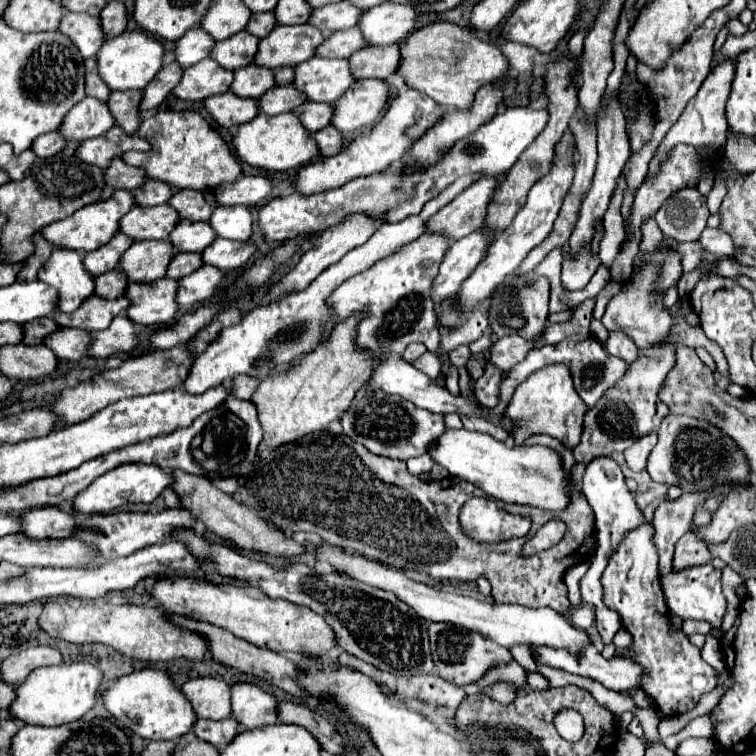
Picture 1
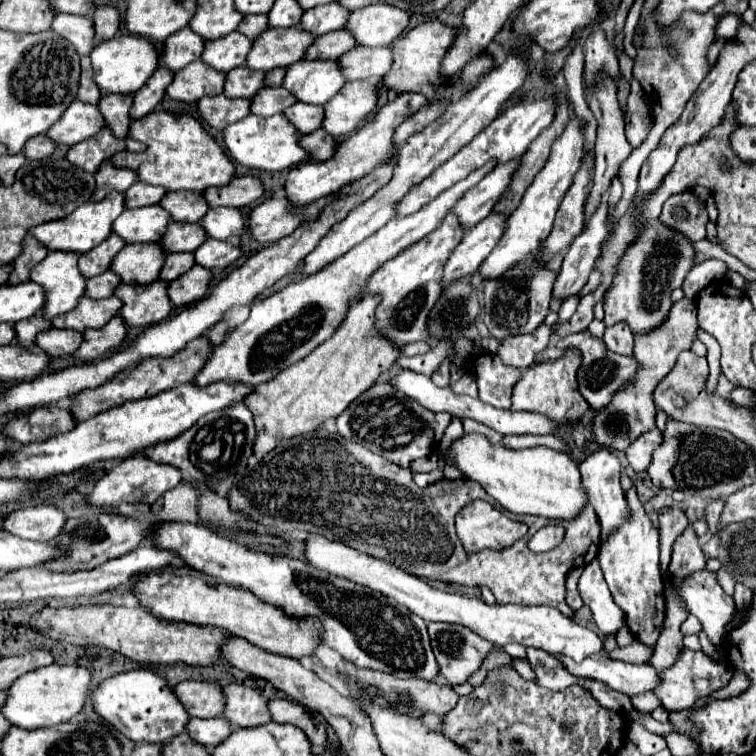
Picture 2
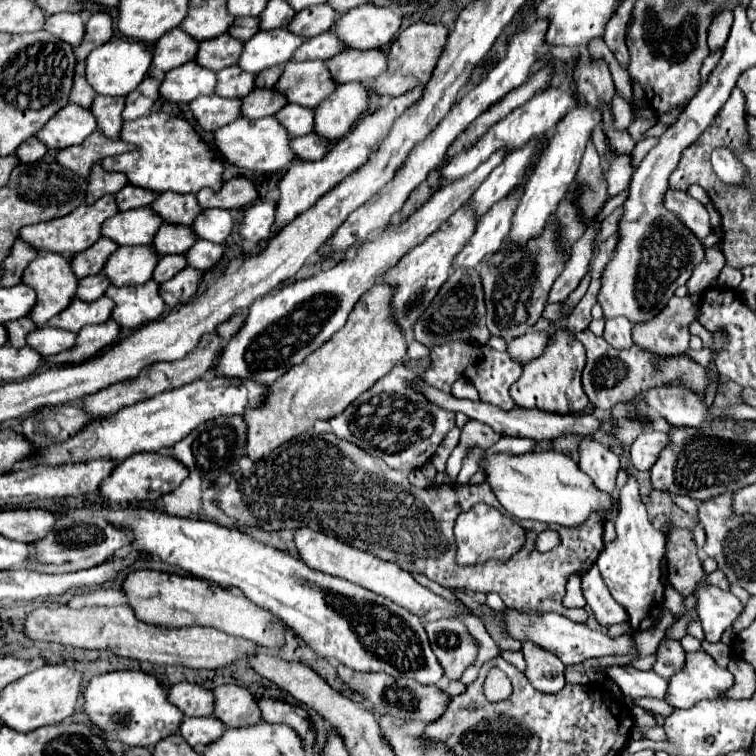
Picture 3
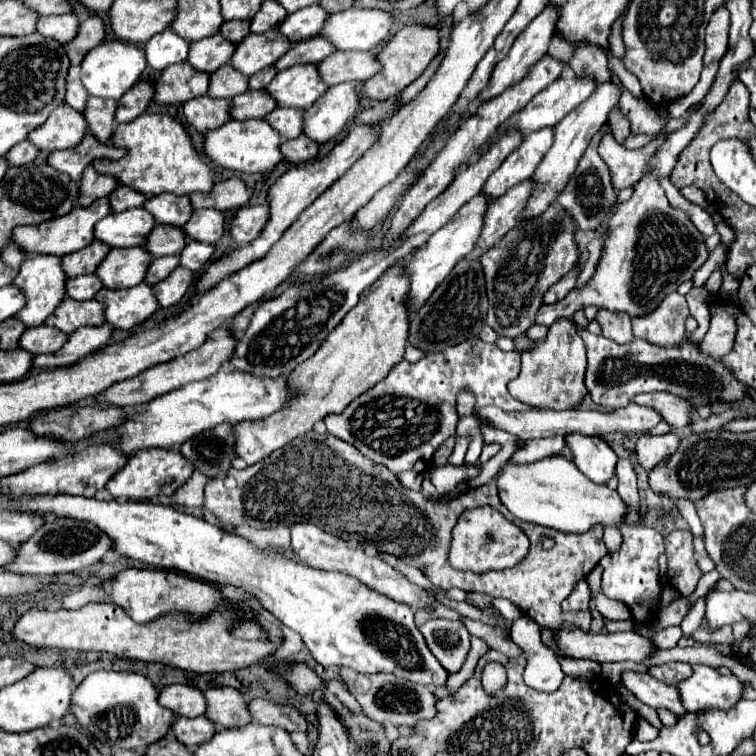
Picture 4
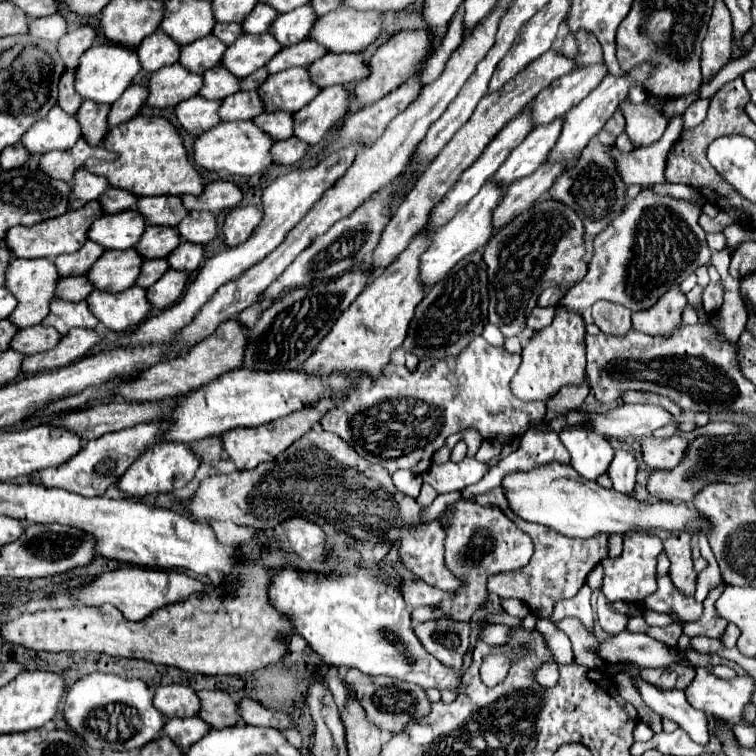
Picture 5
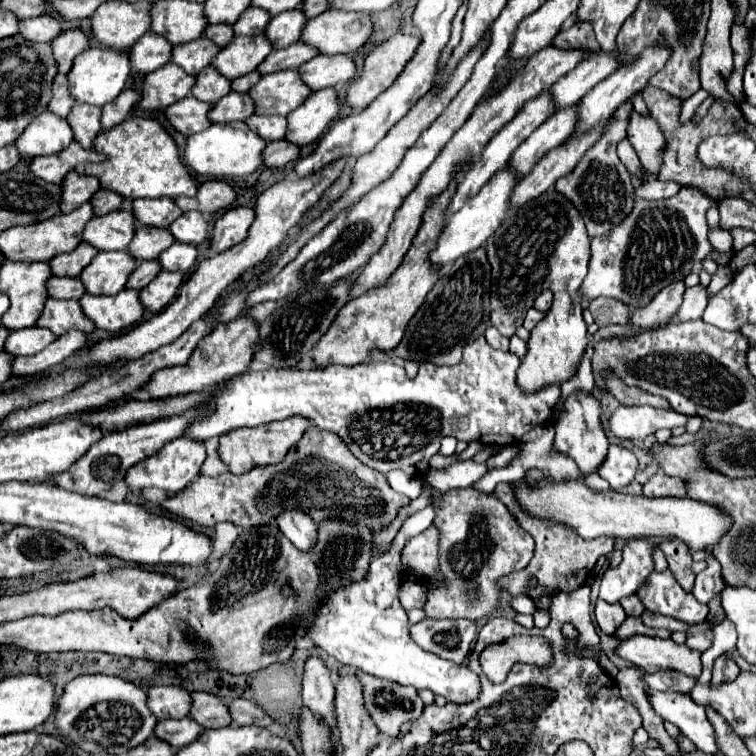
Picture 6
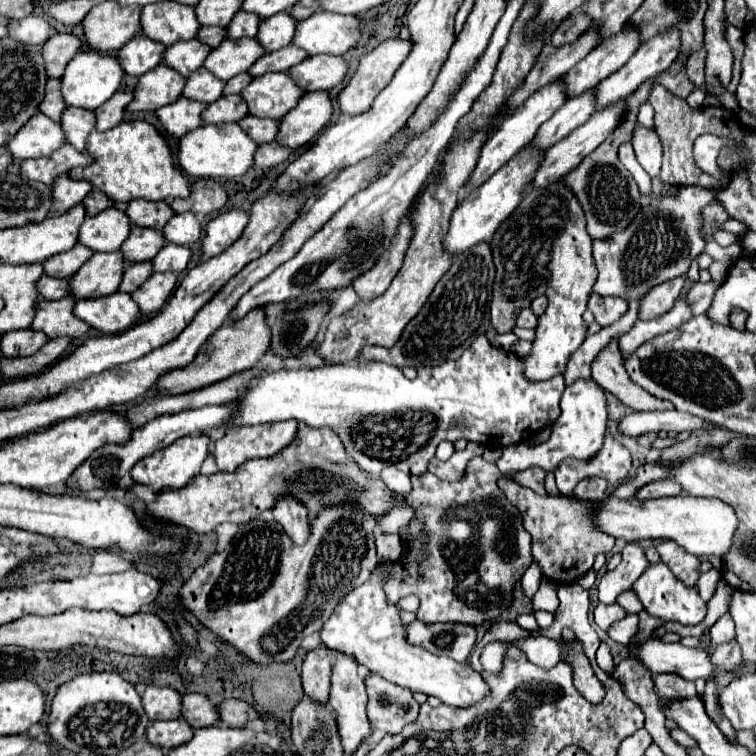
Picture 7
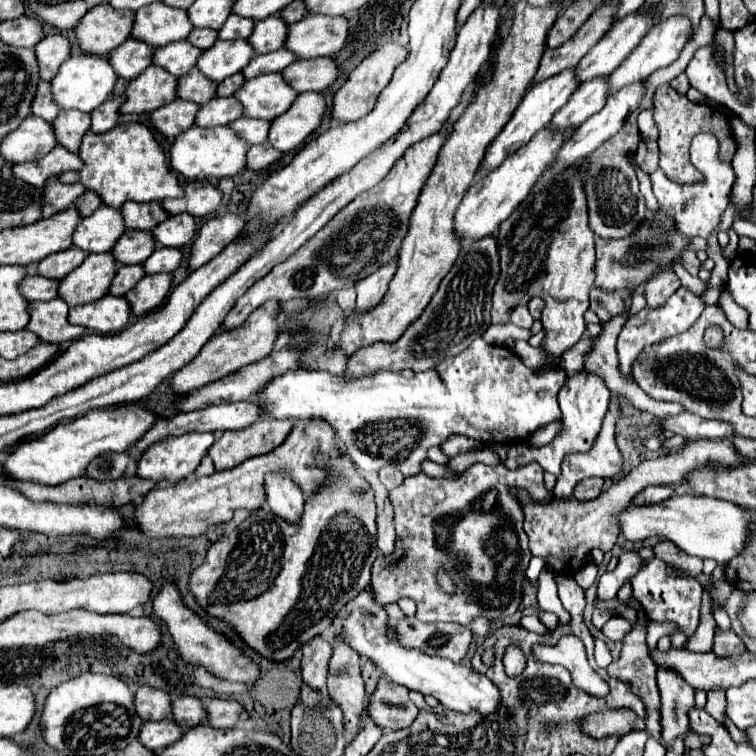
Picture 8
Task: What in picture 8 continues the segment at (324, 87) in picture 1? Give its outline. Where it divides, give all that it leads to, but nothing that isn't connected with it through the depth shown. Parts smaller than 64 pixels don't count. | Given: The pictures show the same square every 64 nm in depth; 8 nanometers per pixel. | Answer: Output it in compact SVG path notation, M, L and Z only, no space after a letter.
M264 74L248 80L234 96L242 102L244 116L274 120L292 106L298 92L288 86L282 74Z

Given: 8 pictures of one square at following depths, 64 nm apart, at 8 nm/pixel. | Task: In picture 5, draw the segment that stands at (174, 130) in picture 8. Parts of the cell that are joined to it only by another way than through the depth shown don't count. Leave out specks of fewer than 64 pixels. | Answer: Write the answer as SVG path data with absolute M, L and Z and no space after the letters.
M192 96L176 106L176 118L184 126L184 130L188 130L194 136L200 136L206 130L222 122L218 116L220 104L222 102L218 100L206 100L200 96Z

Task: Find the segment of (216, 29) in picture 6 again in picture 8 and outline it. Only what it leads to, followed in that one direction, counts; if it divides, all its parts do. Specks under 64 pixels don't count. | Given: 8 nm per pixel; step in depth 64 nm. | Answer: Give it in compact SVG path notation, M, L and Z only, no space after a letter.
M194 28L194 32L188 36L188 40L190 40L194 46L198 46L198 48L208 50L208 48L212 48L214 42L218 40L218 32L212 30L212 28Z

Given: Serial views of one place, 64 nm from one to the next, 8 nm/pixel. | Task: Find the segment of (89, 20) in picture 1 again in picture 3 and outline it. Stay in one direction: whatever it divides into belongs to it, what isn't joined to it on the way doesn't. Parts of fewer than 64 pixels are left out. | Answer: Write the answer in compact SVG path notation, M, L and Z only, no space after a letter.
M60 12L48 18L44 30L56 34L60 40L72 44L72 46L80 46L84 34L86 34L86 24L82 20L80 14L70 14L70 12Z

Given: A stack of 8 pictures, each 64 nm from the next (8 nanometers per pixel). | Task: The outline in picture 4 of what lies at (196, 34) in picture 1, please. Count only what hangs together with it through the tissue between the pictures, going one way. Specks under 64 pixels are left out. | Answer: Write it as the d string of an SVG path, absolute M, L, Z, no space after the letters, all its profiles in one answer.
M168 28L168 30L164 30L164 34L152 36L152 40L146 42L144 52L146 52L148 66L162 72L164 68L184 62L188 58L190 42L180 38L176 32L172 32Z

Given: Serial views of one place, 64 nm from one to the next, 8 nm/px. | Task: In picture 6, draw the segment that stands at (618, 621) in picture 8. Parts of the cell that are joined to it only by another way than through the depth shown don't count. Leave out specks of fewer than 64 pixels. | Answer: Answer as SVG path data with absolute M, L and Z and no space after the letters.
M626 618L624 624L616 630L616 638L624 640L624 638L630 638L634 634L646 634L646 636L658 636L658 638L670 638L670 630L654 630L654 628L646 628L642 624L640 618Z

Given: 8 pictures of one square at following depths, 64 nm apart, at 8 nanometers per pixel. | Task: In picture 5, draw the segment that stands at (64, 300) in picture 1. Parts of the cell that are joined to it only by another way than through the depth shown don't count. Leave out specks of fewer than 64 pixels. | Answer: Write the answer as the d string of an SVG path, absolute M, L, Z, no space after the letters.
M16 258L14 262L10 262L8 274L6 274L6 286L8 286L8 290L14 290L18 302L20 302L20 306L12 312L10 322L14 322L20 328L40 324L50 312L50 302L56 298L58 280L60 280L60 274L58 274L54 262L48 258L34 258L34 260Z

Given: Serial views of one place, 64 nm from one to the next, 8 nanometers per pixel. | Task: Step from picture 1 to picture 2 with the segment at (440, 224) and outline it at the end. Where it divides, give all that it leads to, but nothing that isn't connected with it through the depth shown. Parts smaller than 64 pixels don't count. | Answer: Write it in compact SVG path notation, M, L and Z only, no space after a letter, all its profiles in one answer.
M510 162L508 166L496 166L490 174L486 174L474 188L470 188L448 214L454 214L460 228L468 232L480 220L484 220L492 206L498 202L500 194L506 190L512 172L516 170L518 162Z

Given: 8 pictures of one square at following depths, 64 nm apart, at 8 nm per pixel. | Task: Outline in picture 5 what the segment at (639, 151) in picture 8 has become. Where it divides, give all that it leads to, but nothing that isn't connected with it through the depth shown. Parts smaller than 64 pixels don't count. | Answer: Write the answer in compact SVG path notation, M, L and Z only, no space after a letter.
M624 100L620 102L620 112L626 120L626 132L636 148L656 142L668 126L668 120L648 102L634 106L630 100Z

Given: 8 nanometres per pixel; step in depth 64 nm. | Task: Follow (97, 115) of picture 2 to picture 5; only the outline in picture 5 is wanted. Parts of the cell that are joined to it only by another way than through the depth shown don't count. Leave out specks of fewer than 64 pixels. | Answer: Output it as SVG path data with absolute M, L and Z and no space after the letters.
M54 106L48 112L44 122L36 122L22 142L32 150L32 154L46 154L50 150L70 150L82 136L76 116L66 114L60 106Z

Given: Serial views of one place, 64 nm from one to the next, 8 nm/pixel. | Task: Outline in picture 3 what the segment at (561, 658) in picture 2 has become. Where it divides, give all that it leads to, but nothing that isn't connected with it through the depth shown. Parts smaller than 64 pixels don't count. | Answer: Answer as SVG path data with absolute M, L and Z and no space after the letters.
M606 666L604 674L614 680L614 684L630 698L660 698L666 694L666 680L652 670L636 670L634 666Z

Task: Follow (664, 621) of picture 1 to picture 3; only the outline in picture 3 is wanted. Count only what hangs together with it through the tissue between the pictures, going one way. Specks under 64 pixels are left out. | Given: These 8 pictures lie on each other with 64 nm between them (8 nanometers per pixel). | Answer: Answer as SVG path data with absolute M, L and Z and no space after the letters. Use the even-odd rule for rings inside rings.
M630 476L626 486L620 490L620 512L614 524L616 540L604 544L604 550L598 556L596 564L600 568L604 582L610 588L612 598L628 612L630 626L642 632L654 628L662 614L664 584L660 580L660 562L664 554L664 534L650 524L634 476ZM688 652L684 668L668 680L666 702L672 708L688 708L700 700L720 698L734 684L730 670L720 668L706 652Z

